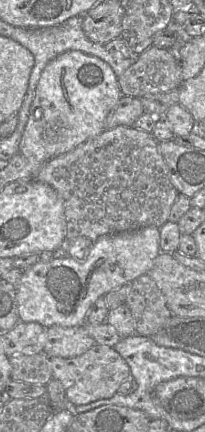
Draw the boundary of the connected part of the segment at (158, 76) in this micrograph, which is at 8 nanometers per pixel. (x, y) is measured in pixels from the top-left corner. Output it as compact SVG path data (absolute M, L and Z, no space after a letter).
M151 45L118 77L123 96L142 98L178 89L182 84L179 61L168 49Z

